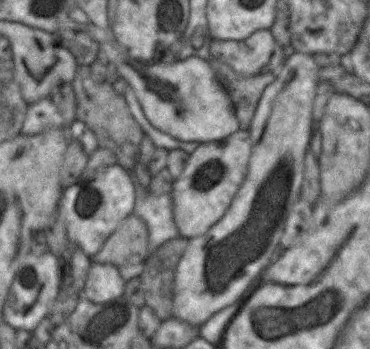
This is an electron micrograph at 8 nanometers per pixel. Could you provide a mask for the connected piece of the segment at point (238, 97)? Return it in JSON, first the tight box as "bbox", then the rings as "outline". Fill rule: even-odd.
{"bbox":[208,58,275,130],"outline":[[[211,58],[208,62],[231,99],[241,129],[248,130],[259,100],[274,81],[275,73],[242,76],[221,60]]]}

